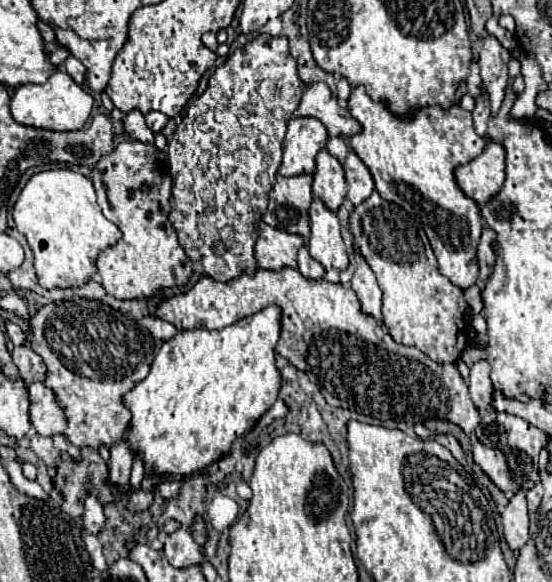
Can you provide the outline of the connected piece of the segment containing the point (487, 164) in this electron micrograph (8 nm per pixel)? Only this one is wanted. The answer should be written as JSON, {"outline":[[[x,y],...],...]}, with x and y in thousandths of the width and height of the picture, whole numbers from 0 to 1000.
{"outline":[[[886,244],[871,268],[824,292],[832,323],[868,354],[882,351],[915,313],[915,254],[904,244]]]}

